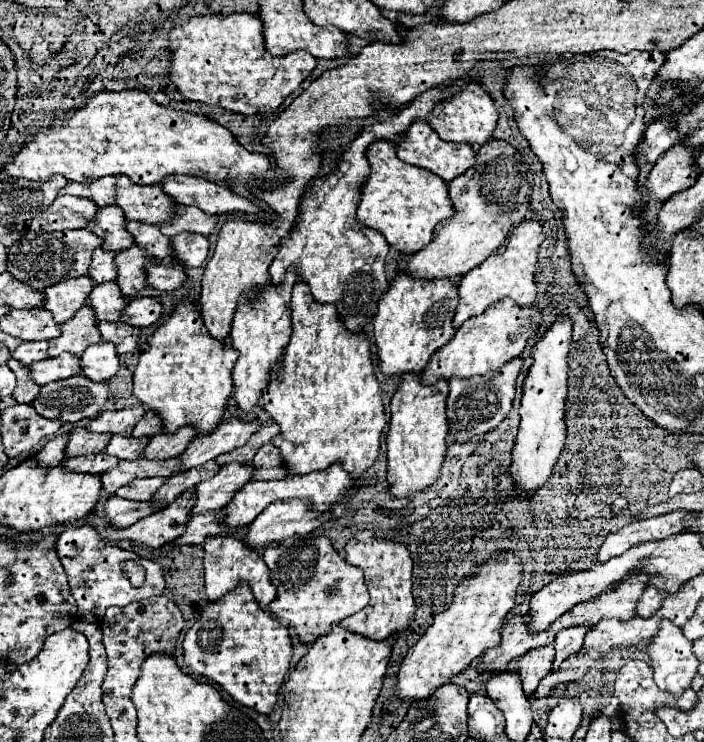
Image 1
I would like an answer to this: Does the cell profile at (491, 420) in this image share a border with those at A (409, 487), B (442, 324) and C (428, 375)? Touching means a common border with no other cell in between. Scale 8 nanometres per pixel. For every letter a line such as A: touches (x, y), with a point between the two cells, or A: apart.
A: touches (445, 412)
B: apart
C: touches (487, 373)

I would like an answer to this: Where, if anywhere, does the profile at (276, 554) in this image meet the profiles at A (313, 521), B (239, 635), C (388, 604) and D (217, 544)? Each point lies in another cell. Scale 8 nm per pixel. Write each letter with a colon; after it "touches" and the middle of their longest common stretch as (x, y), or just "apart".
A: touches (285, 540)
B: touches (277, 619)
C: touches (365, 585)
D: touches (269, 579)

